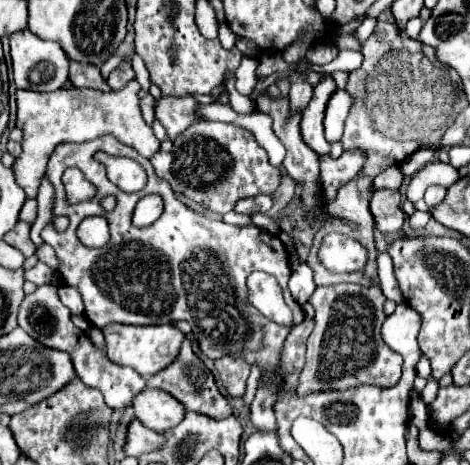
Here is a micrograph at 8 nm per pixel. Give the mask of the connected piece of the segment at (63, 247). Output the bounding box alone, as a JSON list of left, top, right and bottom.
[42,134,305,376]

